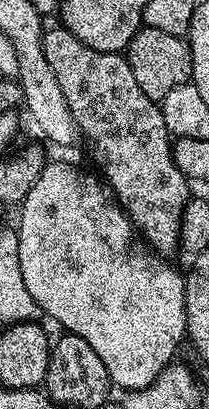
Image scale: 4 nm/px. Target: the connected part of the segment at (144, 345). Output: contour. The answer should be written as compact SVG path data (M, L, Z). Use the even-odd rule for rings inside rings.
M51 161L44 167L41 177L37 177L37 181L33 181L29 193L22 201L21 210L23 212L20 213L19 225L17 224L21 274L24 277L25 287L33 297L33 301L37 301L40 312L44 316L48 315L49 318L56 319L63 326L64 332L89 341L93 353L97 353L97 357L101 357L101 362L105 364L105 369L116 388L123 387L124 392L139 391L143 387L148 387L166 367L171 366L173 360L178 356L175 354L179 351L179 342L184 342L187 333L187 288L184 276L182 274L179 276L178 269L171 264L172 260L160 255L158 251L152 251L150 246L140 238L135 224L132 223L127 212L115 198L110 186L98 174L95 175L90 175L89 172L82 171L81 168L74 167L71 163Z

